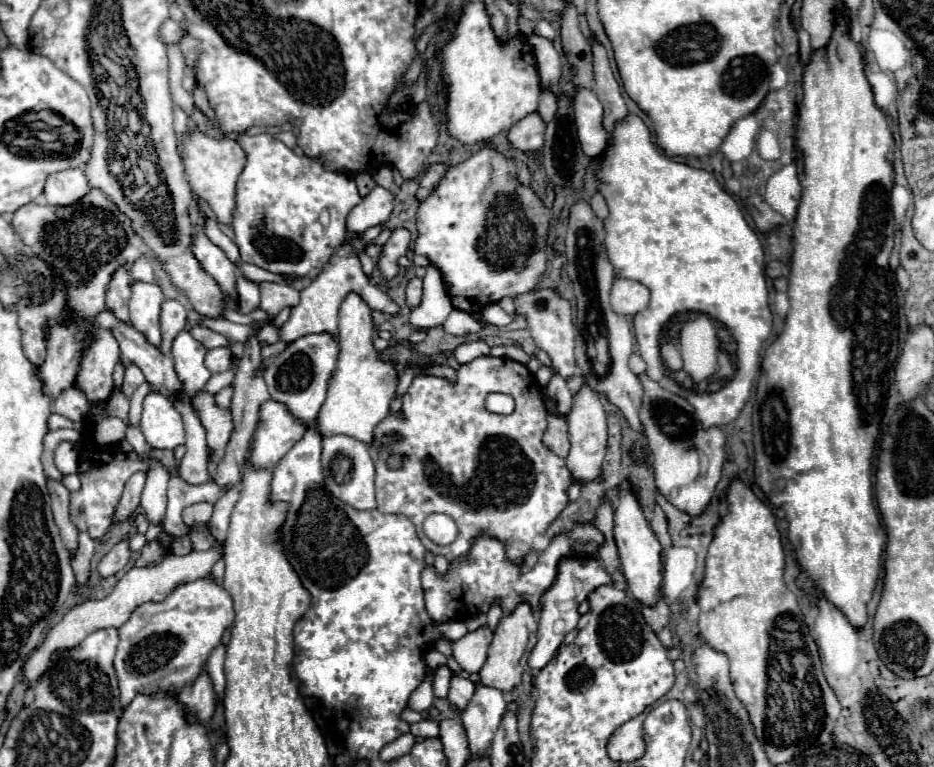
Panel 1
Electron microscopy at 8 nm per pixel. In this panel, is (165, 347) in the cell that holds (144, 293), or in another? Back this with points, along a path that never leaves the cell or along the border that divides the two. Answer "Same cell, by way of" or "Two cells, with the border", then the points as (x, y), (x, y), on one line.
Two cells, with the border (157, 346), (162, 341), (160, 330), (160, 314), (162, 304), (166, 300)

